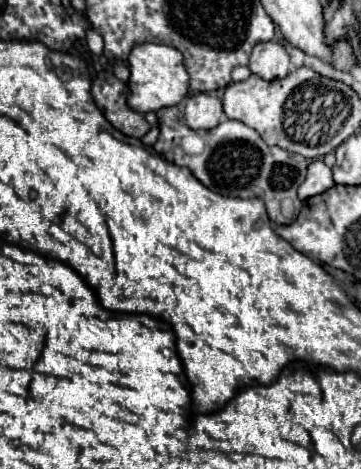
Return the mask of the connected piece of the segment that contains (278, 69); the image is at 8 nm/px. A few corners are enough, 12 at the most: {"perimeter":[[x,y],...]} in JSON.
{"perimeter":[[279,42],[257,44],[249,70],[263,80],[291,72]]}

